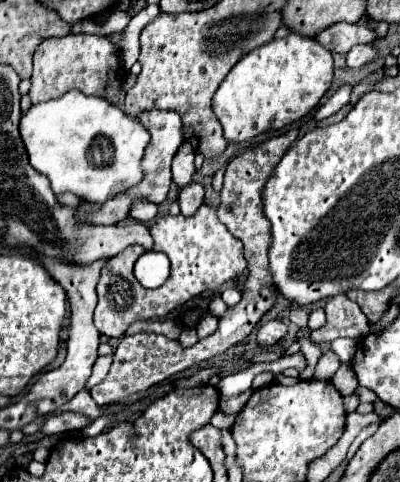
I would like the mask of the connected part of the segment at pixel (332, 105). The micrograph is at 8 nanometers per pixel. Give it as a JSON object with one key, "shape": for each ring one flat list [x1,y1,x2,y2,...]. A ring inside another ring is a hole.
{"shape":[[342,84,318,110,316,110,316,114,314,114,314,118,320,122,320,120,324,120,324,118,328,118,328,116,332,116,332,114,336,114,344,104,348,104,350,102,350,84]]}

